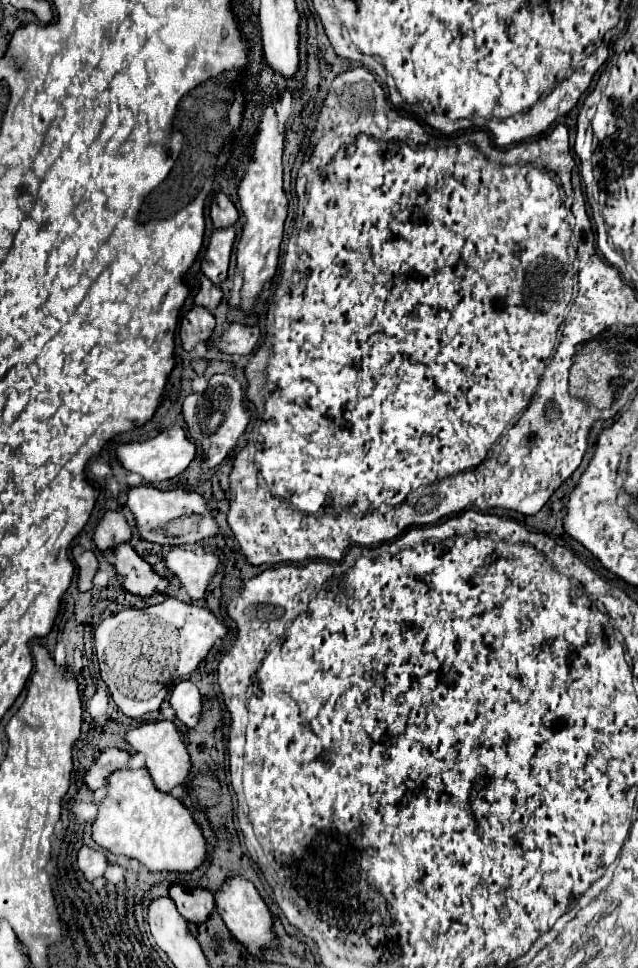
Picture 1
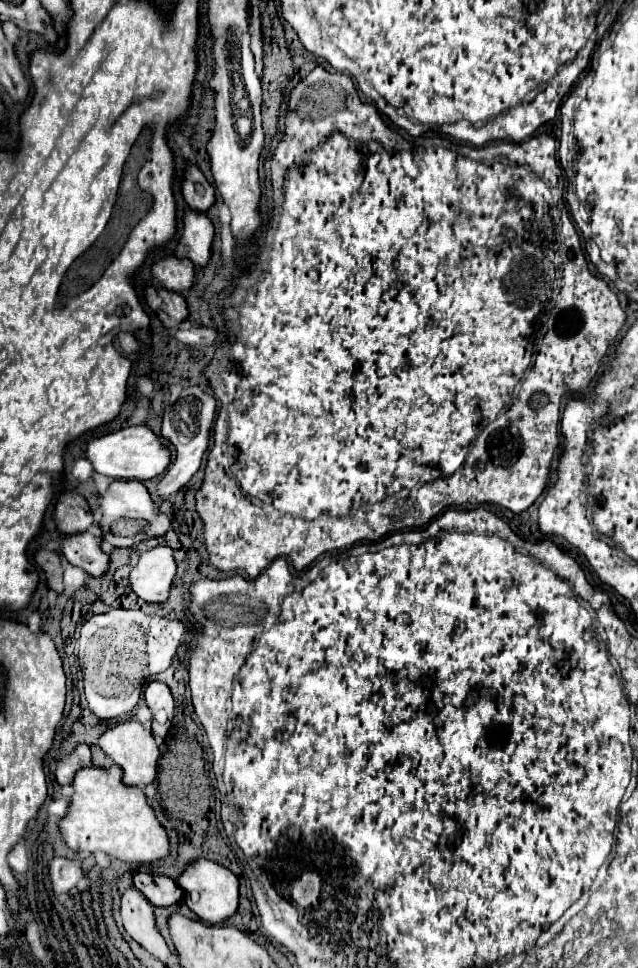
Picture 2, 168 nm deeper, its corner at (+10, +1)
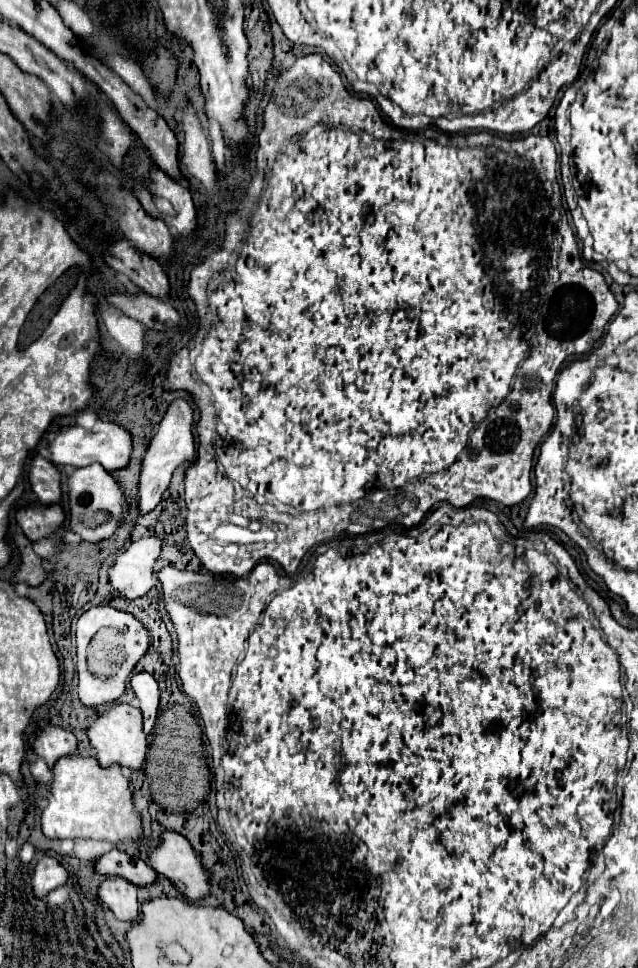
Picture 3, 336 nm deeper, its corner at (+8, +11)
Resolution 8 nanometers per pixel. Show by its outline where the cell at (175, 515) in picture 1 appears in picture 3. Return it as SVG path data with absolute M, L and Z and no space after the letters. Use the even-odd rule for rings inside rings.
M101 464L79 468L69 476L69 522L67 526L71 532L81 534L83 540L99 542L99 540L111 538L121 528L121 522L127 518L129 510L131 510L131 502L127 500L121 484ZM99 510L105 510L109 514L109 520L93 528L91 516L97 514Z

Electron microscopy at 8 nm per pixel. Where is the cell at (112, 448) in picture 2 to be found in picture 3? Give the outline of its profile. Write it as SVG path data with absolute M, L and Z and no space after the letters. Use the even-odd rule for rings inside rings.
M97 420L91 430L85 430L81 426L71 426L69 430L63 430L55 436L55 440L49 442L49 452L51 452L51 462L53 464L67 464L67 466L91 466L93 462L99 462L103 468L111 470L121 470L127 468L131 462L131 452L133 452L133 436L127 428L115 424L115 422L105 422Z

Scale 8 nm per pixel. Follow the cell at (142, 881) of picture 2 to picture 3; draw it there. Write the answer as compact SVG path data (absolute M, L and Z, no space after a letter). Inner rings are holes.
M117 848L103 854L97 860L95 870L99 874L117 874L117 876L133 882L135 886L151 886L157 880L157 872L145 860L129 856L127 852L121 852Z

